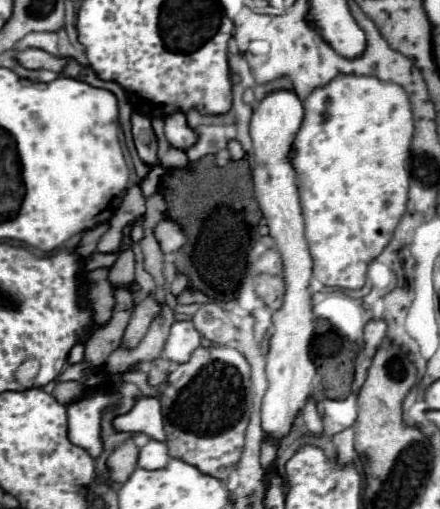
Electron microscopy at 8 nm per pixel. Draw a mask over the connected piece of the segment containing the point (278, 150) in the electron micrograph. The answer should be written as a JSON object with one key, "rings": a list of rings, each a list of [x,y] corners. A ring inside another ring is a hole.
{"rings":[[[276,90],[270,92],[252,114],[250,136],[254,142],[254,196],[258,198],[260,210],[268,222],[270,238],[276,244],[276,250],[284,262],[284,302],[272,314],[274,334],[270,338],[270,350],[266,360],[268,374],[268,390],[262,400],[262,428],[268,432],[270,442],[262,446],[262,466],[272,468],[276,458],[276,442],[286,436],[296,412],[306,404],[310,396],[310,386],[316,374],[316,368],[310,360],[310,340],[314,334],[314,314],[312,314],[312,294],[310,294],[310,278],[312,278],[312,258],[308,252],[308,244],[304,238],[304,220],[298,202],[296,174],[290,166],[290,142],[302,124],[304,106],[294,90]]]}

